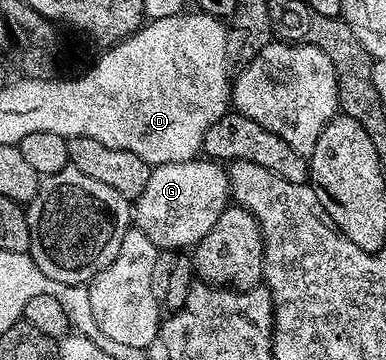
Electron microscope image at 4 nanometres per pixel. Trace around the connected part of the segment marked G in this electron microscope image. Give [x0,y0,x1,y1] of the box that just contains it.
[133,158,230,250]

